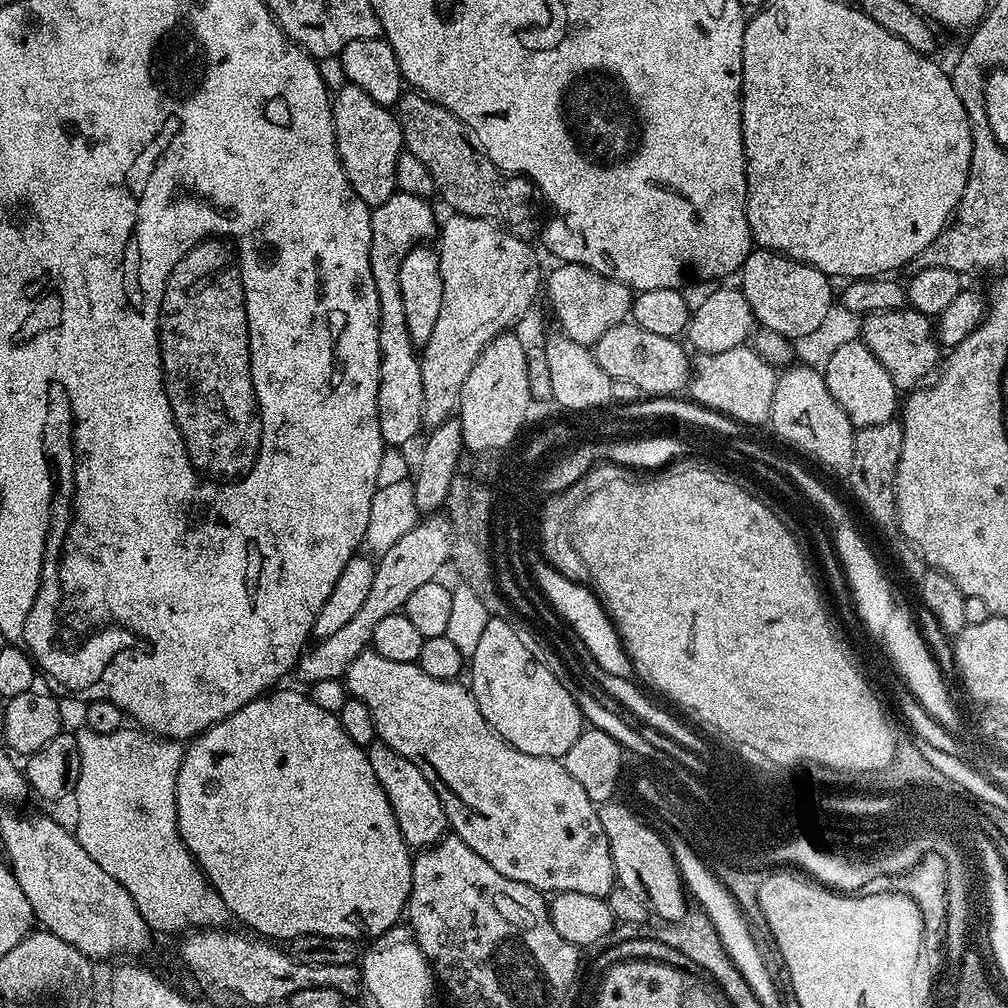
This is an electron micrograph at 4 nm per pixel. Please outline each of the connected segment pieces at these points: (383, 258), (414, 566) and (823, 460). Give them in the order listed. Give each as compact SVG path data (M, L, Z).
M397 190L382 206L371 209L370 222L370 270L374 274L374 286L378 290L378 306L380 307L380 329L378 342L380 343L380 381L378 382L378 426L382 430L385 445L405 446L422 432L420 419L422 418L422 370L419 355L414 354L414 345L410 334L406 330L406 318L402 314L402 298L398 295L396 275L400 269L402 258L417 244L431 241L438 232L438 219L432 213L432 208L423 196L406 194Z
M425 515L408 533L403 534L390 550L378 556L370 592L366 602L359 607L358 614L355 614L346 626L339 628L329 637L317 639L311 647L301 652L294 676L297 676L304 686L311 686L326 679L341 679L347 673L350 662L354 662L358 654L369 651L374 626L378 626L382 618L401 611L406 598L410 598L410 594L414 594L418 586L433 583L439 577L436 575L443 570L444 563L449 563L451 554L452 526L447 515Z
M792 366L779 373L774 386L774 402L770 406L770 428L773 428L790 447L797 448L798 451L805 452L808 456L813 456L818 463L825 464L830 471L851 473L857 428L850 422L846 410L842 410L842 406L834 402L834 394L830 394L821 369Z

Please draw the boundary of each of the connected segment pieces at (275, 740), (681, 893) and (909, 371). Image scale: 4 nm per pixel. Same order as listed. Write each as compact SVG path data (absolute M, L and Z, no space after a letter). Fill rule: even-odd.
M283 688L269 691L257 700L250 701L242 706L242 710L213 724L187 745L176 783L176 821L180 837L214 890L218 890L222 902L226 902L229 913L235 919L237 916L248 927L245 929L251 930L257 937L272 942L290 942L302 934L322 934L357 942L371 942L383 932L397 927L405 915L412 885L413 853L402 838L402 830L398 830L398 822L394 818L394 810L390 810L386 790L382 790L378 778L374 778L374 769L368 761L367 751L359 748L354 738L342 730L339 715L322 710L303 691L300 693L292 688Z
M609 802L599 809L602 830L608 839L608 845L614 858L614 870L619 887L630 890L630 894L638 894L653 913L656 912L664 922L682 920L690 911L690 900L686 895L684 880L680 876L680 867L676 864L676 859L672 856L672 850L667 839L663 840L654 829L648 824L643 824L630 809L624 804Z
M913 308L871 312L863 317L860 336L874 358L886 366L894 386L901 393L907 394L921 387L941 367L942 345L934 331L933 321Z

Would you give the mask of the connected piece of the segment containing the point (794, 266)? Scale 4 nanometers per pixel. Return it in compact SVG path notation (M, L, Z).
M756 248L748 253L738 279L757 321L763 327L789 338L814 333L822 326L826 312L834 305L833 281L828 275L801 260L792 260L767 248Z

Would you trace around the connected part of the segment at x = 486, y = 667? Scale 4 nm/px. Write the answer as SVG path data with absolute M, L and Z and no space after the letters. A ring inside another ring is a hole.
M491 617L486 622L478 641L478 647L470 657L470 687L472 696L478 702L478 710L482 710L482 718L486 718L489 726L510 746L522 750L522 754L563 758L566 750L574 746L578 734L586 727L584 715L578 710L573 689L567 684L558 682L542 662L538 662L526 650L525 644L518 638L511 619Z

